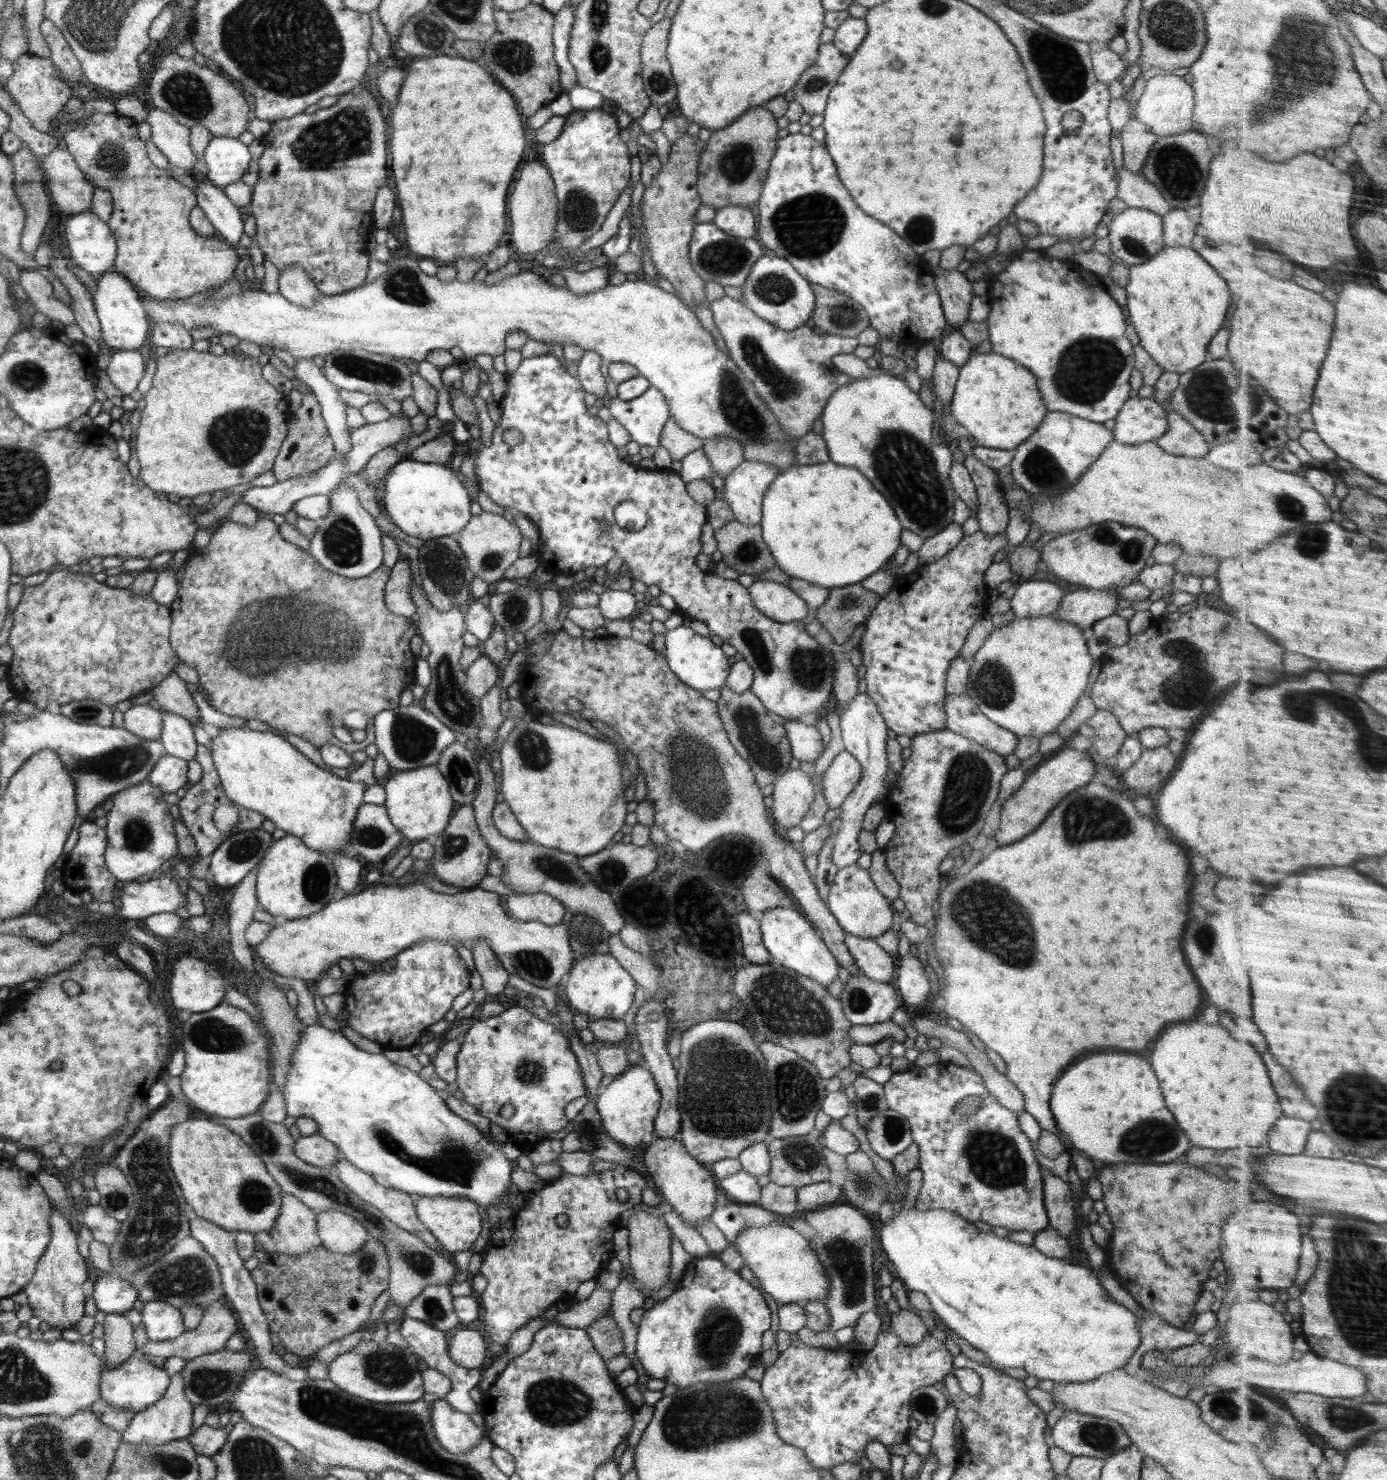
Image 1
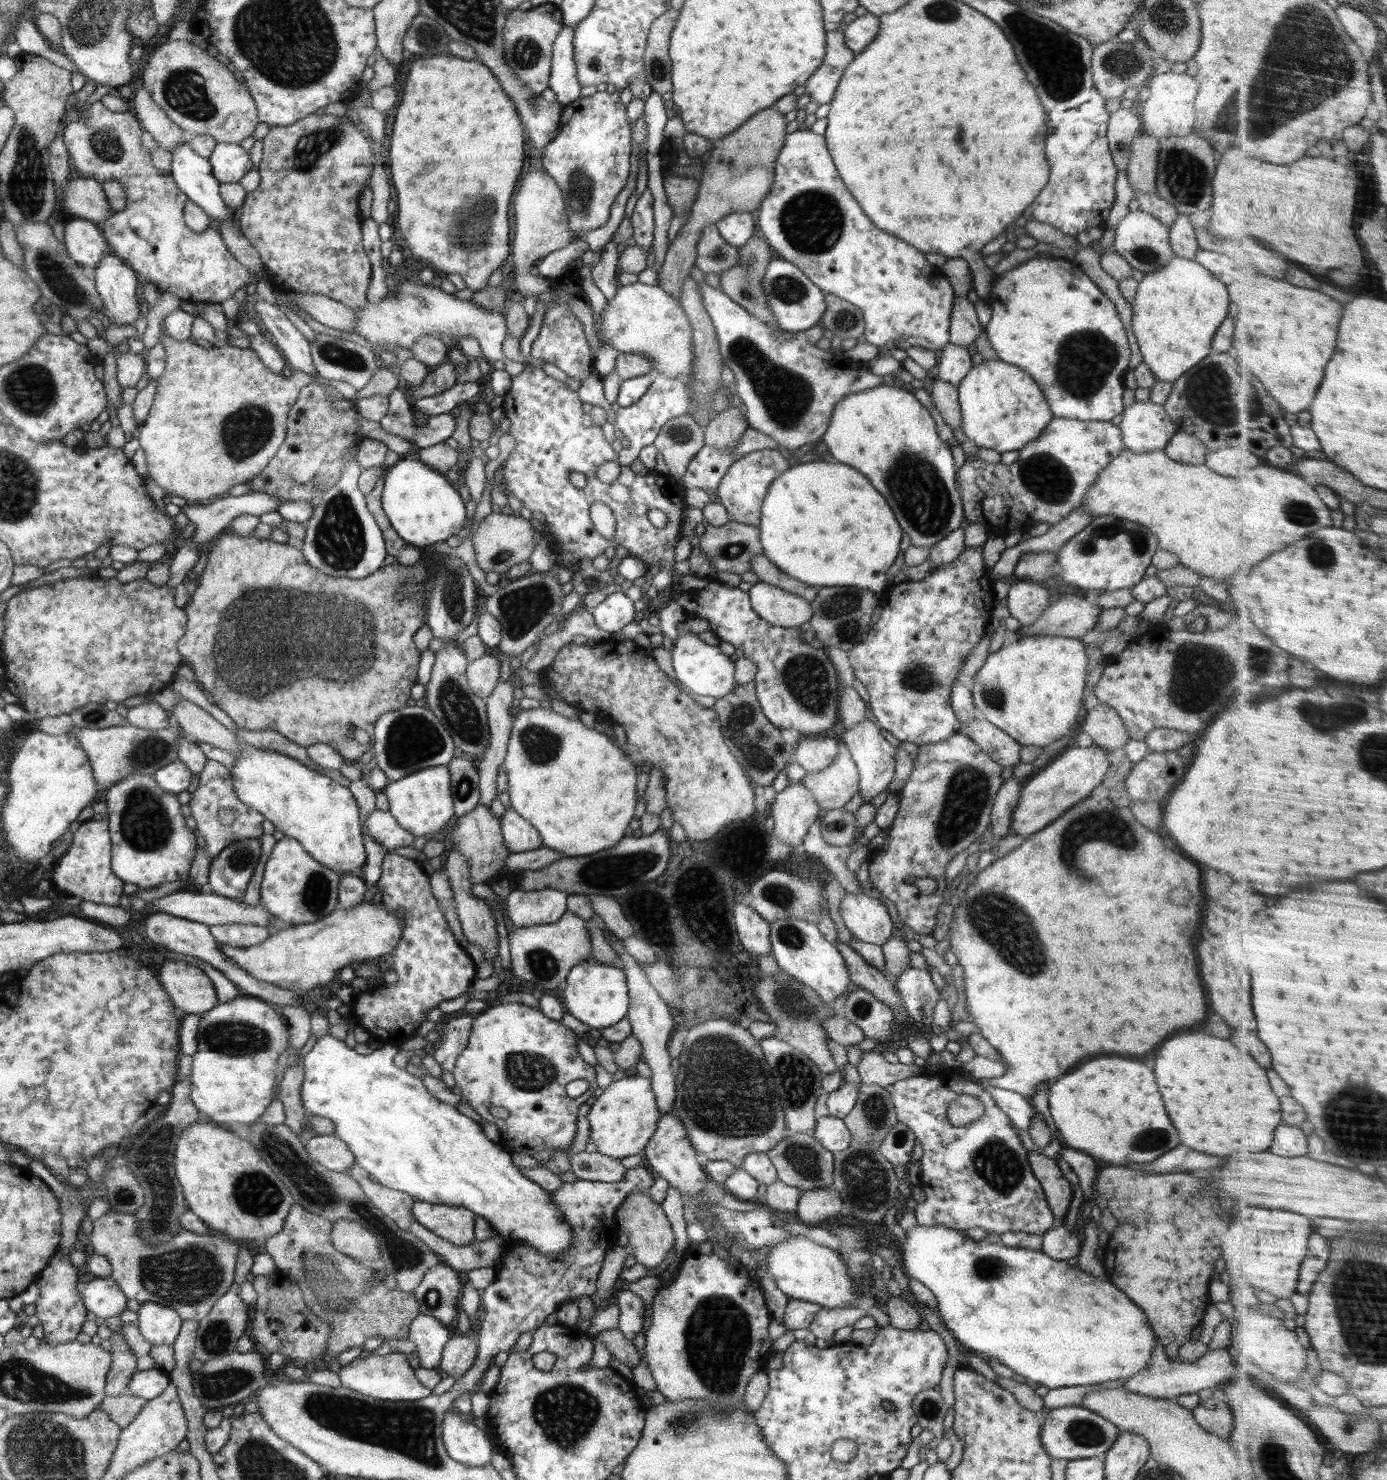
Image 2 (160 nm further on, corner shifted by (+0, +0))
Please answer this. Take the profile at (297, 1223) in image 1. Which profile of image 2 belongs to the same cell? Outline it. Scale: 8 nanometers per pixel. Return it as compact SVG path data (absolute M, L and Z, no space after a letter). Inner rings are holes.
M294 1203L282 1230L262 1241L277 1271L289 1274L302 1290L309 1310L331 1326L325 1354L339 1355L354 1346L363 1346L372 1336L382 1336L386 1341L408 1339L411 1322L421 1313L420 1302L412 1293L388 1289L384 1282L366 1292L369 1280L375 1276L373 1268L338 1252L331 1241L332 1229L333 1222Z

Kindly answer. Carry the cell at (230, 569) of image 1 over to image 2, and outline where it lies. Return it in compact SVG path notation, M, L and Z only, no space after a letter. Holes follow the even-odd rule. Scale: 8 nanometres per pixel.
M235 532L222 534L220 539L214 540L214 542L214 547L207 556L208 563L206 563L206 567L198 580L199 584L192 587L190 591L192 594L191 601L183 608L186 613L187 627L177 644L180 656L192 664L191 668L195 672L195 680L202 689L212 694L216 706L224 710L232 721L242 729L248 731L274 730L288 740L304 747L324 743L335 748L346 762L348 760L360 760L368 747L354 739L354 731L364 730L372 740L374 724L378 718L391 710L404 708L407 705L406 702L410 700L410 688L417 683L421 652L417 648L413 636L425 622L425 609L429 598L427 580L429 571L433 568L432 555L435 553L423 550L420 560L415 565L407 567L394 561L387 566L381 566L376 572L364 579L350 579L322 573L321 570L306 562L301 549L290 546L288 543L282 544L271 539L258 539L253 534L240 536ZM406 583L413 584L413 586L410 589L400 589ZM398 593L409 593L409 595L397 599L395 594ZM278 602L280 602L280 606L278 606ZM364 652L366 652L366 656L364 656ZM290 690L292 690L292 696L290 696Z

